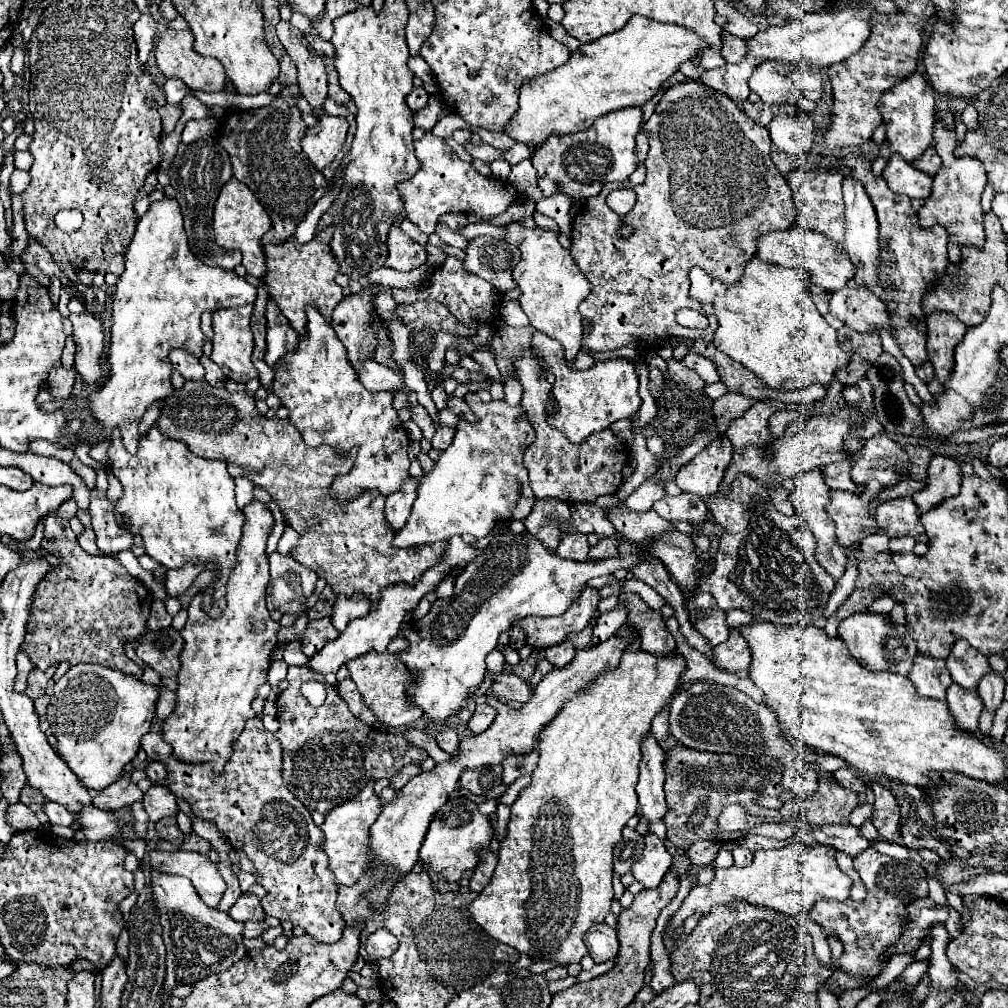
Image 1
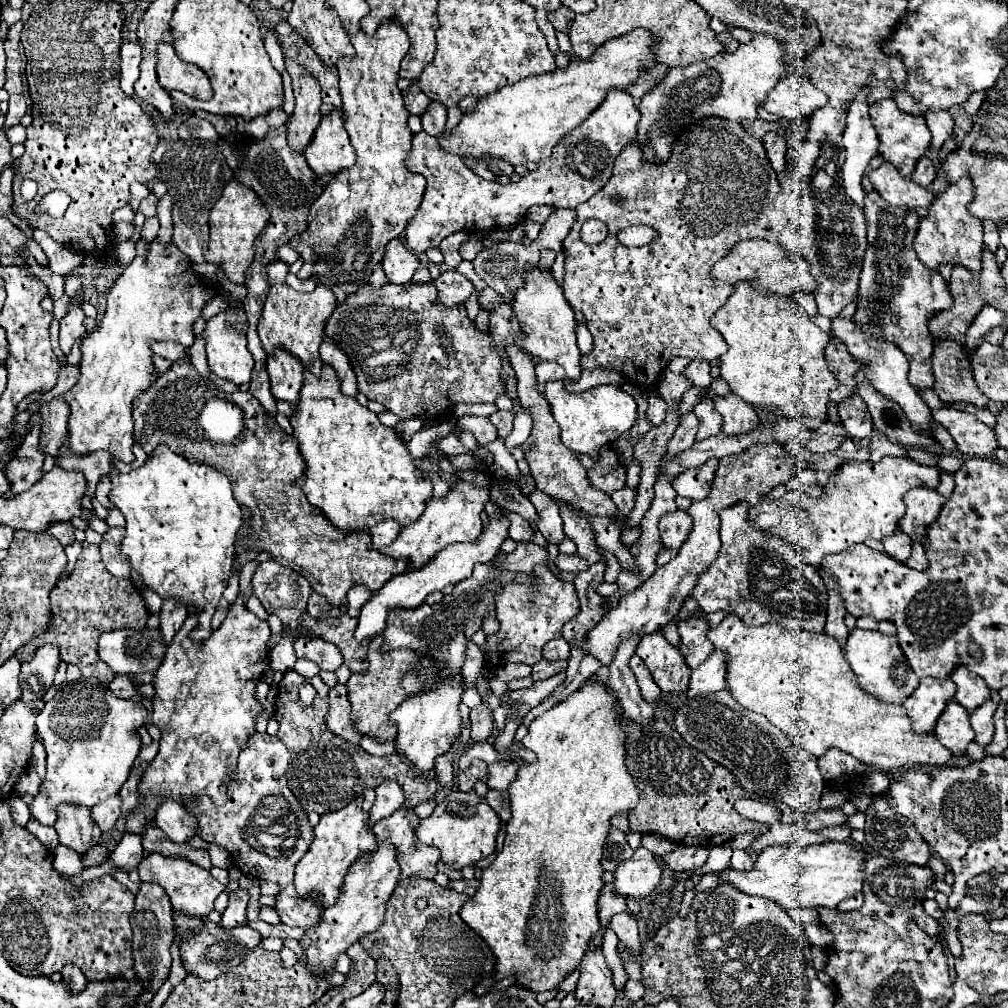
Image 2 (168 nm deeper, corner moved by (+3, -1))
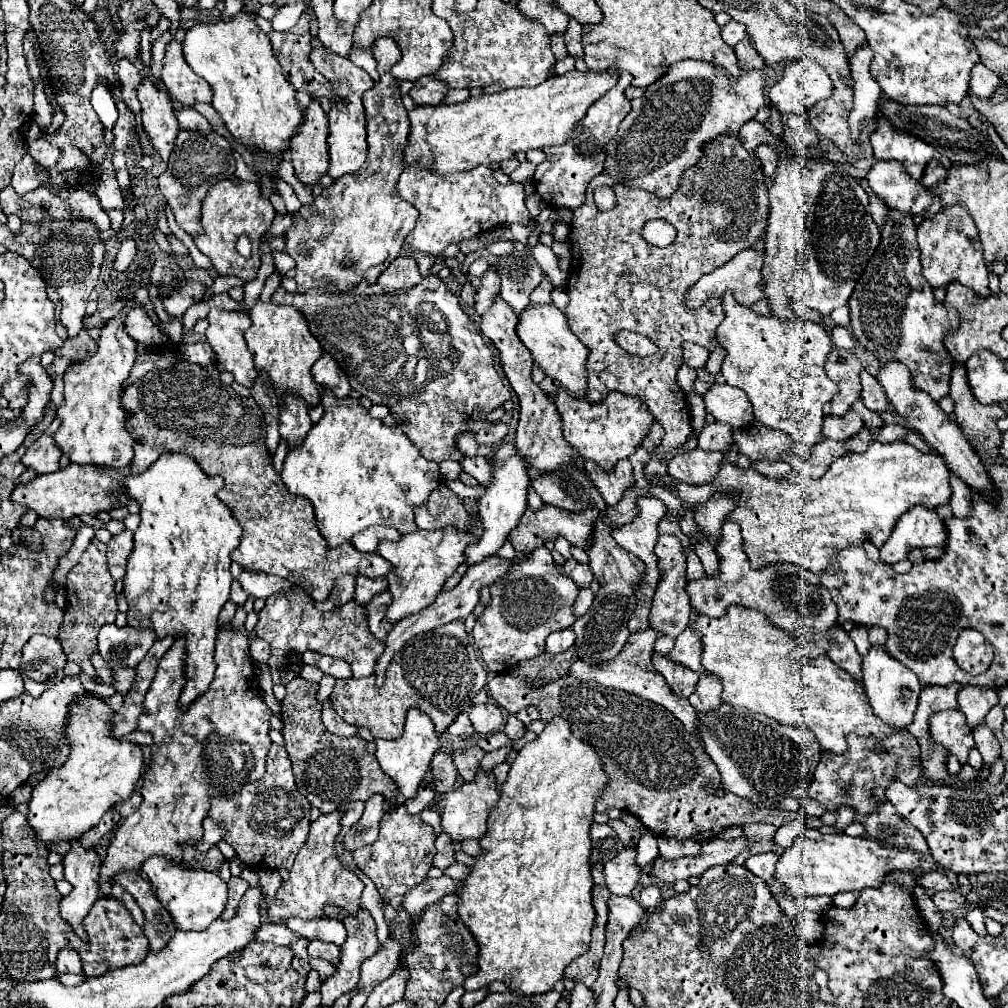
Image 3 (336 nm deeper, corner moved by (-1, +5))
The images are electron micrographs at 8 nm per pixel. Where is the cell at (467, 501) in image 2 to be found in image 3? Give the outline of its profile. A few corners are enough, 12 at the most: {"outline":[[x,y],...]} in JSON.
{"outline":[[452,524],[382,540],[396,622],[430,606],[478,538]]}

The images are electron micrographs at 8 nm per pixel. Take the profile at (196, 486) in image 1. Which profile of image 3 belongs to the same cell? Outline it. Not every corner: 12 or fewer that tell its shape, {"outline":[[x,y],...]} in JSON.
{"outline":[[184,454],[124,480],[140,504],[130,626],[186,638],[182,708],[214,680],[242,526]]}

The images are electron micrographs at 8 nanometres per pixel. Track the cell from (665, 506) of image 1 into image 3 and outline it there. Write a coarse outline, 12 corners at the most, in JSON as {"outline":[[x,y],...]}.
{"outline":[[672,534],[654,548],[650,628],[676,638],[690,624],[686,556]]}

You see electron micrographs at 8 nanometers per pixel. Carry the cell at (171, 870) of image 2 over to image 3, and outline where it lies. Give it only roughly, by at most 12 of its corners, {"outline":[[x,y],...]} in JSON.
{"outline":[[156,854],[142,864],[178,930],[206,930],[228,902],[214,872]]}

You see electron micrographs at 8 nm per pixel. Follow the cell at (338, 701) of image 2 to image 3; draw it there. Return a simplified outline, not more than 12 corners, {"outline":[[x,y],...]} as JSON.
{"outline":[[332,700],[322,704],[322,722],[328,732],[338,736],[358,734],[356,726],[350,726],[338,718],[332,708]]}

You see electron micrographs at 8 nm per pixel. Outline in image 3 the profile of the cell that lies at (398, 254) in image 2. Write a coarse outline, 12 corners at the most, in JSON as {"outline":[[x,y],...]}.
{"outline":[[396,258],[378,278],[386,290],[422,280],[412,258]]}

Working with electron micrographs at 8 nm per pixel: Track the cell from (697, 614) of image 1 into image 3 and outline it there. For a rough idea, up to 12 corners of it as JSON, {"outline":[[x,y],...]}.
{"outline":[[688,626],[676,638],[670,658],[702,672],[702,638]]}

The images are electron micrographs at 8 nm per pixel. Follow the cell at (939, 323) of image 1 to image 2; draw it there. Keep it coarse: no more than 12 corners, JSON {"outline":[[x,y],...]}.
{"outline":[[936,342],[934,392],[988,408],[970,372],[970,360],[954,342]]}

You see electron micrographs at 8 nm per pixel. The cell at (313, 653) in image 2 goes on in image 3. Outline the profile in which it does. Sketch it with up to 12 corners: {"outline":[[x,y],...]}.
{"outline":[[302,654],[304,664],[316,664],[324,674],[350,678],[350,666],[340,658]]}

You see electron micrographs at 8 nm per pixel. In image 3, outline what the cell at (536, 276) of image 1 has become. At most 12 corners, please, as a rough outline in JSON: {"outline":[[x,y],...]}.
{"outline":[[554,302],[526,306],[516,334],[534,364],[586,394],[588,350]]}

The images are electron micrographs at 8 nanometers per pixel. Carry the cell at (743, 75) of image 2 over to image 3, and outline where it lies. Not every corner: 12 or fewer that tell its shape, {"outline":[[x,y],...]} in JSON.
{"outline":[[682,60],[632,100],[606,148],[660,198],[702,146],[738,134],[768,74]]}

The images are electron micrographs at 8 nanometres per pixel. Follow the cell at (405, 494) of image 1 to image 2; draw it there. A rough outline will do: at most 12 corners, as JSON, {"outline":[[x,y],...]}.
{"outline":[[384,520],[370,528],[372,548],[390,546],[400,524]]}

